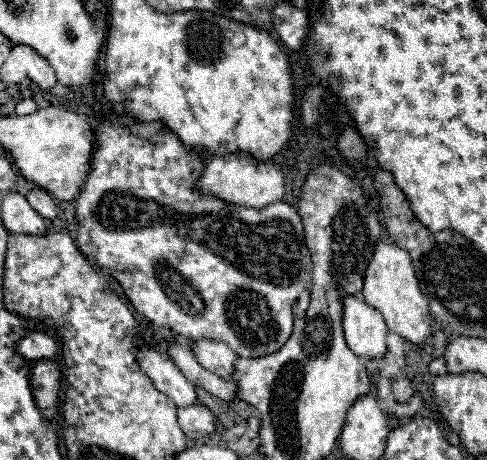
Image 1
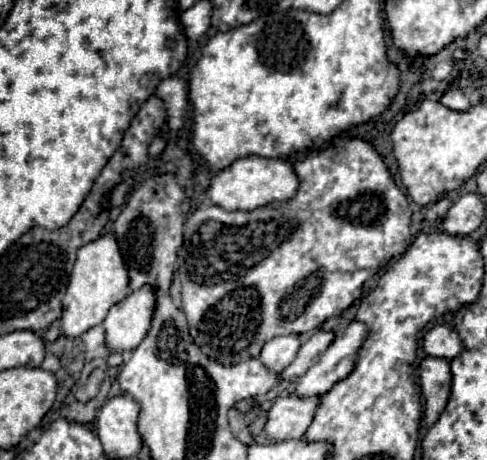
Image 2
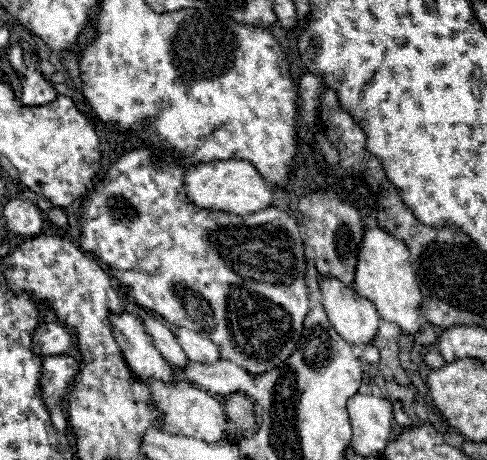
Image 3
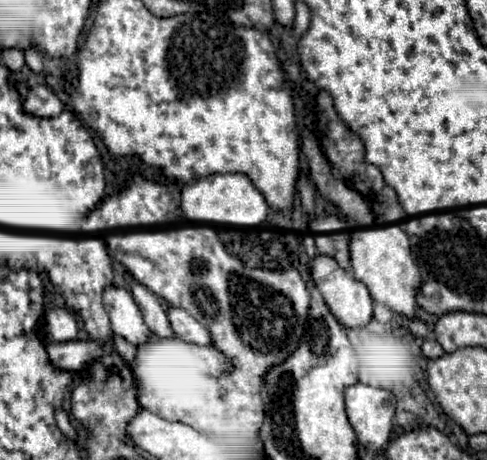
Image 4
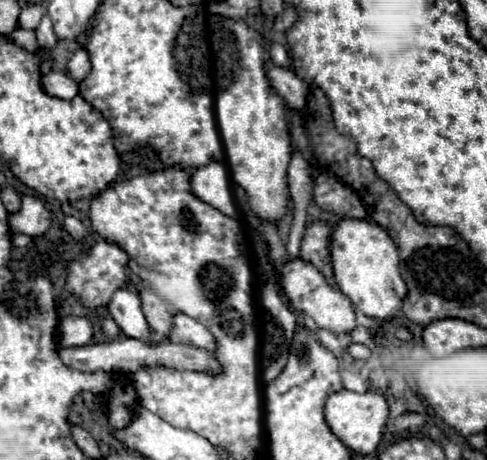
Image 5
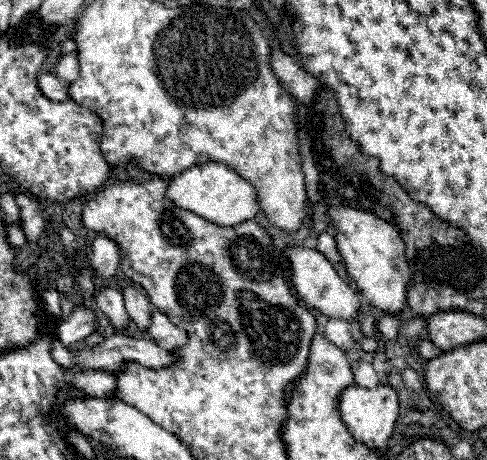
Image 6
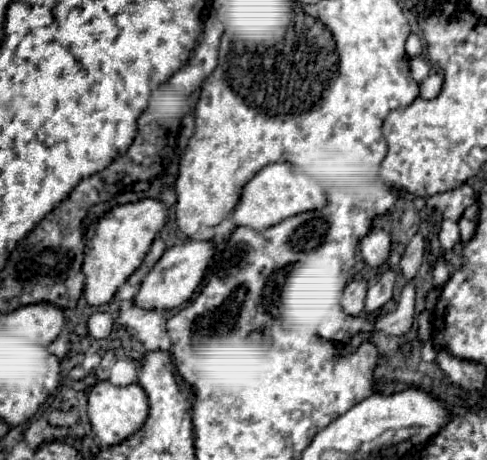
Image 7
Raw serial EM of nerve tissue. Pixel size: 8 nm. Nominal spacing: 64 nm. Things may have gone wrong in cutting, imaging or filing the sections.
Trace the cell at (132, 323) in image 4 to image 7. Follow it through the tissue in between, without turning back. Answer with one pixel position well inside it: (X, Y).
(381, 292)

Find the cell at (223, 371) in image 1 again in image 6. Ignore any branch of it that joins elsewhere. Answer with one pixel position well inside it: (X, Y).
(163, 332)

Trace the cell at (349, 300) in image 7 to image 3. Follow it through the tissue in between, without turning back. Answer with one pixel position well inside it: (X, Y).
(165, 341)

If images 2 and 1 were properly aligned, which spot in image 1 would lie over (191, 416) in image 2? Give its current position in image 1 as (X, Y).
(295, 416)

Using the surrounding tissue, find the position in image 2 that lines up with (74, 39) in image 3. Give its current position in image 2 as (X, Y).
(412, 39)

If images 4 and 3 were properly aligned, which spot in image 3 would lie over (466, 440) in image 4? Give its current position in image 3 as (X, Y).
(466, 443)

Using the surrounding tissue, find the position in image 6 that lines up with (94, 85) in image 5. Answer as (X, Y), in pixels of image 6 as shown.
(82, 88)

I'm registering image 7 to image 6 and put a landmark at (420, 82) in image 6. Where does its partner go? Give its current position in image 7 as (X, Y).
(66, 82)

